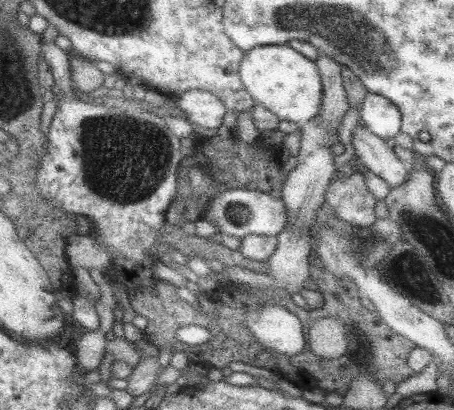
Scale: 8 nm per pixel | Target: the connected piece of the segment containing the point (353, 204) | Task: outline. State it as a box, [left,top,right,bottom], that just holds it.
[324,168,378,227]

